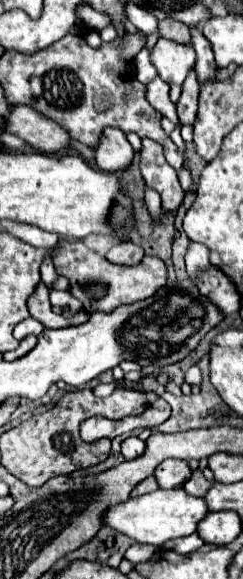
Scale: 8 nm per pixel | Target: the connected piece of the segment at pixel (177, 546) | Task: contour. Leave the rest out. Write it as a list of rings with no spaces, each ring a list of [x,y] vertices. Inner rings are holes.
[[[190,534],[190,536],[186,536],[186,538],[170,540],[170,542],[166,542],[166,546],[162,546],[162,548],[172,550],[172,552],[178,552],[178,554],[190,554],[190,552],[198,550],[202,544],[204,544],[204,542],[202,542],[202,538],[200,538],[198,534]]]

